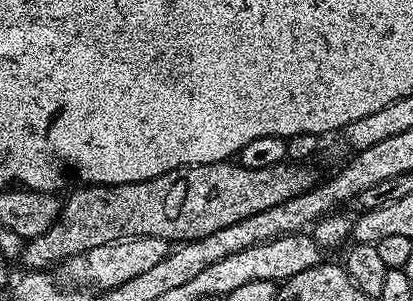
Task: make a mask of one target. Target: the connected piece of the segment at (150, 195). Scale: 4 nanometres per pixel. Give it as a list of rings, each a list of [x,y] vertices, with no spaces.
[[[217,161],[211,165],[173,169],[140,183],[82,185],[75,188],[78,190],[67,201],[61,202],[58,219],[52,228],[44,231],[44,235],[31,237],[25,242],[20,261],[21,264],[26,264],[27,270],[46,271],[72,255],[80,255],[87,249],[100,247],[104,243],[126,241],[129,237],[155,237],[171,243],[204,239],[212,235],[212,231],[220,231],[220,227],[232,227],[232,223],[240,223],[240,219],[248,219],[248,215],[256,215],[256,211],[268,211],[268,207],[276,207],[276,203],[284,203],[311,189],[318,184],[320,177],[319,174],[314,174],[310,167],[306,163],[281,163],[249,170],[239,163]]]

